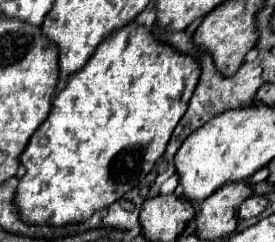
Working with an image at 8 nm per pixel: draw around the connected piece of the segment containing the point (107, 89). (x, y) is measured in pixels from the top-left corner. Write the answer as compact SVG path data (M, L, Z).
M128 22L126 26L114 30L108 38L102 40L102 44L94 50L94 54L90 56L90 60L80 68L80 72L74 72L68 78L68 84L62 92L56 94L56 98L52 100L52 110L48 114L48 118L40 124L40 128L32 134L28 148L22 154L22 166L26 168L26 174L20 178L18 184L18 194L16 194L16 206L20 210L20 216L28 222L28 224L52 224L52 226L62 226L68 222L80 222L86 220L88 216L92 216L94 212L110 206L112 202L116 202L122 194L130 192L136 184L140 184L140 180L144 180L144 176L152 170L152 166L156 164L156 160L164 154L168 140L176 128L176 124L180 122L180 118L186 114L188 110L188 102L192 98L192 92L198 84L200 78L200 62L194 60L188 54L180 54L176 52L172 46L154 40L152 32L146 26L138 26L136 22Z

